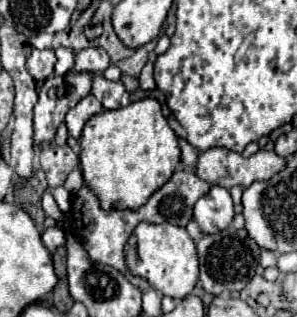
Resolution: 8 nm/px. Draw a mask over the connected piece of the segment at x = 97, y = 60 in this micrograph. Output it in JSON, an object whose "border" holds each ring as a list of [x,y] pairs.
{"border":[[[83,48],[75,54],[73,72],[105,72],[109,68],[109,54],[103,48]]]}

